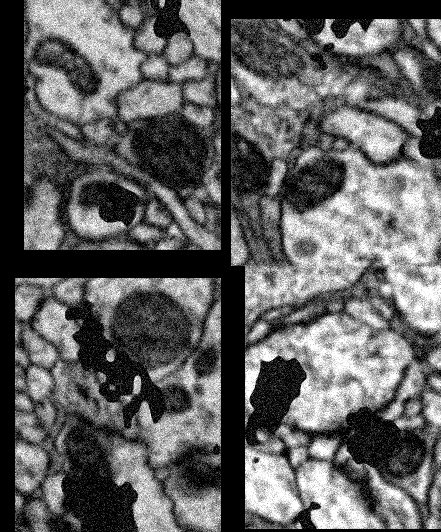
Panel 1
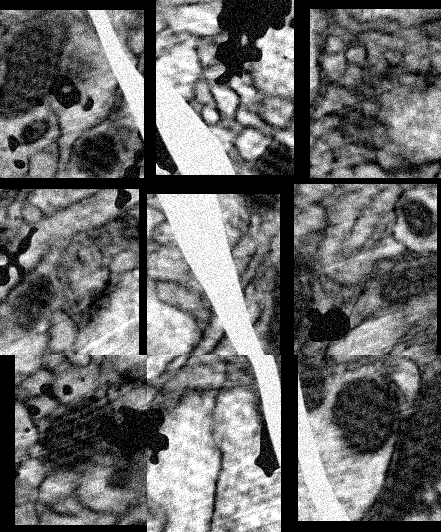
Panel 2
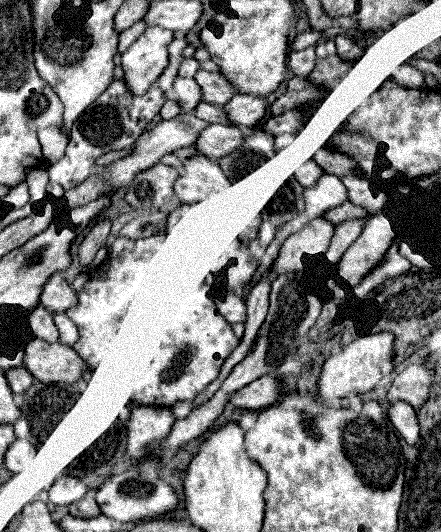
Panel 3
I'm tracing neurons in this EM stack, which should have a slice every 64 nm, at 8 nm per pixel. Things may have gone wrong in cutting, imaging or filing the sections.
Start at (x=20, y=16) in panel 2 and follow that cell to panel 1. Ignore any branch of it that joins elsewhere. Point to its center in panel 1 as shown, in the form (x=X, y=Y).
(x=138, y=345)

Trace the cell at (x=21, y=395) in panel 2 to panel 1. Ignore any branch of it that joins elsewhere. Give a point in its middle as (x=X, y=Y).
(x=195, y=92)

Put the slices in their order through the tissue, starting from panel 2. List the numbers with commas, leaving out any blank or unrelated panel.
2, 3, 1

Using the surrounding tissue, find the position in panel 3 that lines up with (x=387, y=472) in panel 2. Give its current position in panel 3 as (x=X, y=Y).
(x=397, y=514)

